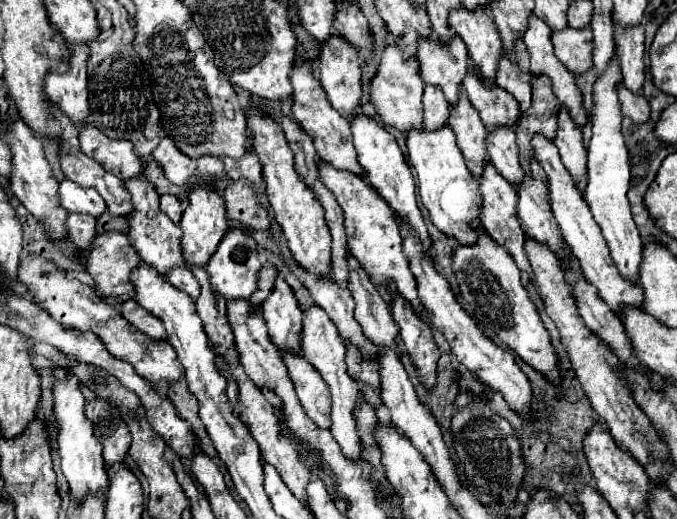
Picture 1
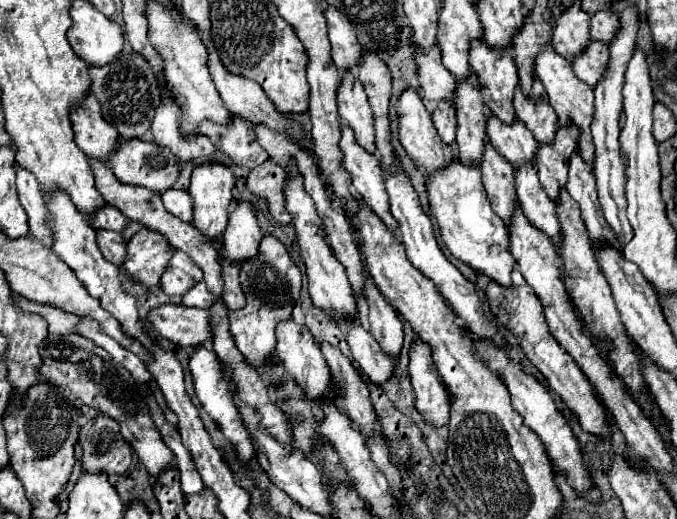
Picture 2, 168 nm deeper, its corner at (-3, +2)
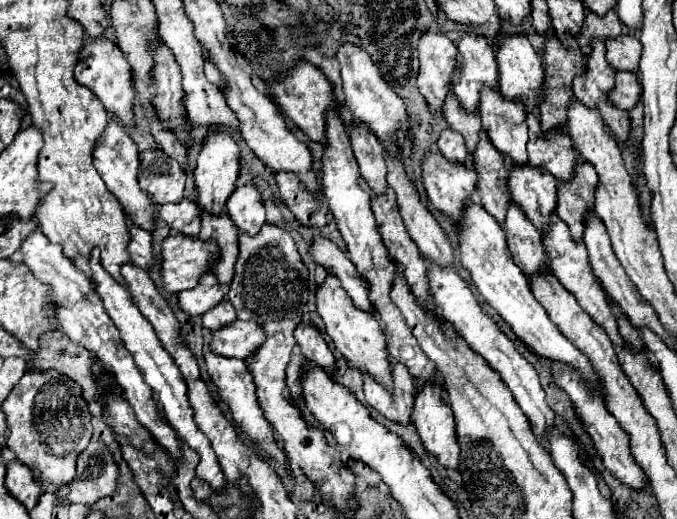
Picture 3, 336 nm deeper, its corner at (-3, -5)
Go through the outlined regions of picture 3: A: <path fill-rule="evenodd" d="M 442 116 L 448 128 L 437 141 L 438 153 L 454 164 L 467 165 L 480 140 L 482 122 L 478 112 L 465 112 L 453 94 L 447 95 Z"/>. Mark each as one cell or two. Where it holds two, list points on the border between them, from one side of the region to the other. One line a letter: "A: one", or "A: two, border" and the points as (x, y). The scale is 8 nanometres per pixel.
A: two, border (448, 127), (460, 133), (469, 156)

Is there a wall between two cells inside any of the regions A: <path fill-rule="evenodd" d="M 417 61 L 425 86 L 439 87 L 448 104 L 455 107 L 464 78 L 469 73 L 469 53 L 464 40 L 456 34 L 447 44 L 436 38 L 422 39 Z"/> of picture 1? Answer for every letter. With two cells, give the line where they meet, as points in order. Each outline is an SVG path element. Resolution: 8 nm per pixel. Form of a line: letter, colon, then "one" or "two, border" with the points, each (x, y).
A: one

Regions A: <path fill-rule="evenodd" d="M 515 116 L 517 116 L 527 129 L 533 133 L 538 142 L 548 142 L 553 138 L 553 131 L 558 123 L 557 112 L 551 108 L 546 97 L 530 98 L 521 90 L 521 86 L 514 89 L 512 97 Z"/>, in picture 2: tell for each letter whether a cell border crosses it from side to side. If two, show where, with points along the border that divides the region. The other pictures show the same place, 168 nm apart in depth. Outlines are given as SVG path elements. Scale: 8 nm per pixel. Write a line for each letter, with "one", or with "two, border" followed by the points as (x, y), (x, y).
A: one

